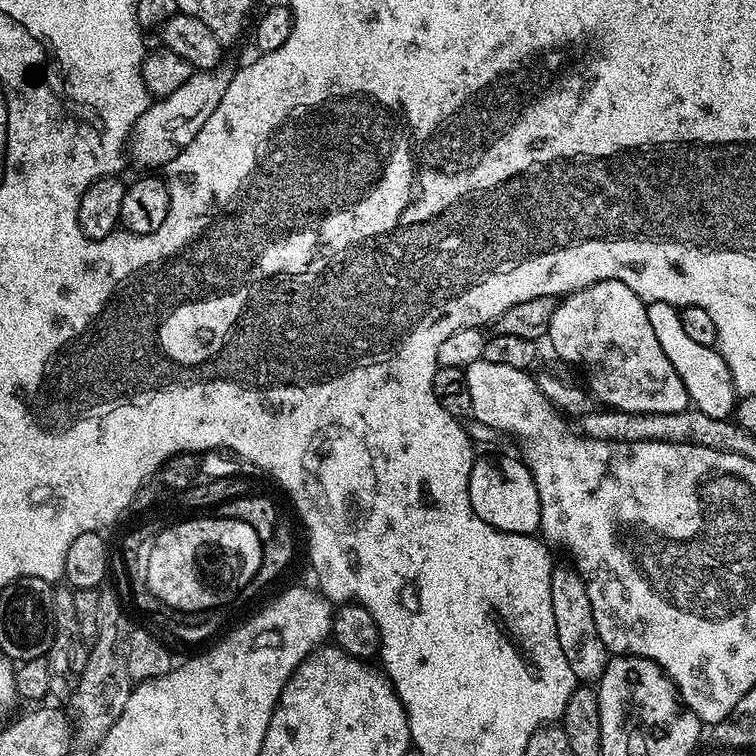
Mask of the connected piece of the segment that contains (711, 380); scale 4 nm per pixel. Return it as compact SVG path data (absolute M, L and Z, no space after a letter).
M666 302L647 303L647 317L650 318L650 326L654 329L655 337L662 346L663 353L670 359L671 365L677 370L682 378L683 385L687 388L687 394L691 405L708 416L718 419L729 419L738 403L736 387L733 386L733 378L725 360L715 347L701 346L698 342L691 341L687 337L686 330L682 327L680 311Z

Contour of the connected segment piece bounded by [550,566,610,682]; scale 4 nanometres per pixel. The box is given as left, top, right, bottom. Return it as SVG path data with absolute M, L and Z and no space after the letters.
M553 567L550 590L554 598L554 624L558 626L558 642L562 642L562 654L570 661L577 681L596 682L606 670L610 653L602 638L598 638L598 626L594 626L594 610L586 594L586 586L575 567Z

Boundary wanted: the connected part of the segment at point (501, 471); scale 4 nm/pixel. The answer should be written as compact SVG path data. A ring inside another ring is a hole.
M519 455L516 456L484 456L481 460L480 457L473 459L468 483L468 505L474 510L477 520L483 520L487 527L497 528L513 536L532 536L540 527L538 486L527 463Z

